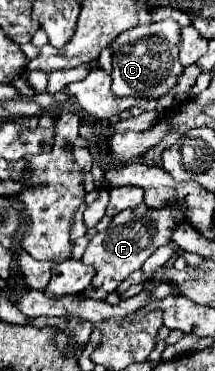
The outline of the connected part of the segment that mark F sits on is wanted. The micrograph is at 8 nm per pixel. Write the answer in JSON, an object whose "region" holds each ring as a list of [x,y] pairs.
{"region":[[[138,204],[134,210],[124,210],[116,214],[110,226],[104,232],[98,232],[86,246],[82,260],[86,264],[96,266],[96,276],[92,284],[84,290],[90,298],[104,298],[106,294],[114,292],[128,274],[142,268],[142,264],[152,256],[152,252],[168,242],[172,242],[172,228],[178,228],[184,220],[184,204],[170,204],[168,208],[148,208],[146,204]]]}

